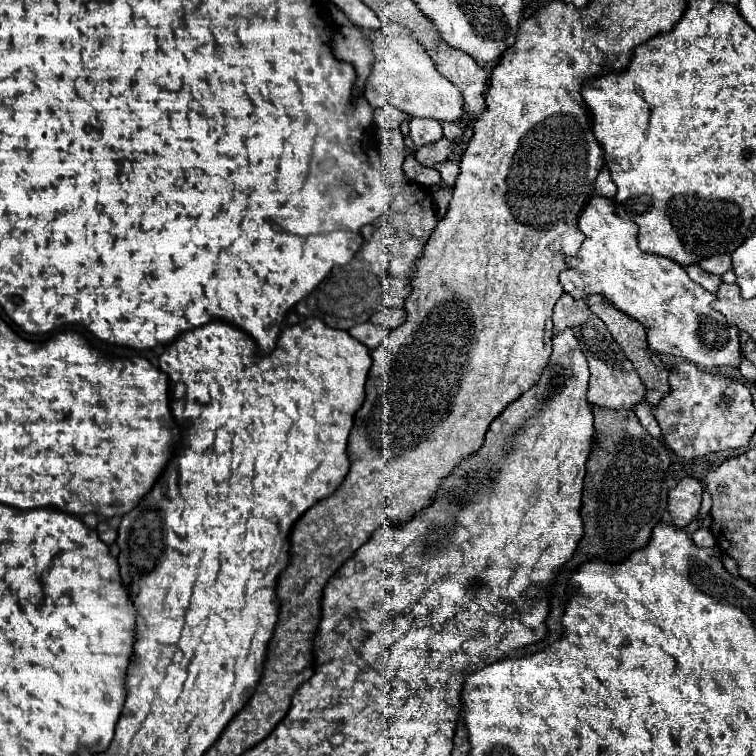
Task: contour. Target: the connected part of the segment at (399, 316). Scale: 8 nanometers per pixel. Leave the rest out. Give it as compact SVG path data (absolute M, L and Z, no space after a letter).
M390 308L390 310L382 310L380 314L374 314L370 318L370 322L378 324L386 330L394 330L394 328L398 328L398 324L402 324L404 318L406 318L406 312L402 308L394 308L394 310Z

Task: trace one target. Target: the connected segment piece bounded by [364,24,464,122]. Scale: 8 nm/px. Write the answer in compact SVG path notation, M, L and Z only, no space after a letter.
M384 24L384 32L366 30L366 34L374 42L376 64L374 72L366 84L364 98L378 106L384 98L398 110L416 116L416 118L432 118L438 122L460 122L464 116L464 98L462 92L444 78L436 68L434 62L406 36L406 28L398 28L398 24Z

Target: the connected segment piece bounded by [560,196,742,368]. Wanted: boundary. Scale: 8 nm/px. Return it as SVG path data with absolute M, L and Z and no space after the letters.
M602 196L590 198L580 214L578 226L586 240L578 256L560 272L564 292L578 300L594 292L610 298L618 310L644 324L652 352L680 356L700 368L740 364L742 350L738 328L726 326L724 316L712 308L716 296L706 292L700 284L694 284L678 262L642 252L636 242L638 226L630 220L622 220L612 200Z

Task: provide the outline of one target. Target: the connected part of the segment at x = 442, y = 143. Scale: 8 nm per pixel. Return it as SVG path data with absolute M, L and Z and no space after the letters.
M442 138L434 144L428 144L424 148L420 148L415 153L415 158L420 160L420 164L424 164L426 167L432 167L438 162L444 162L452 156L452 150L454 150L454 142L450 142L448 138Z

